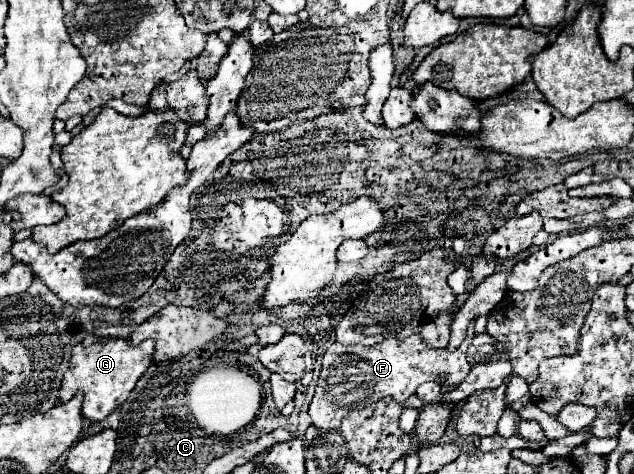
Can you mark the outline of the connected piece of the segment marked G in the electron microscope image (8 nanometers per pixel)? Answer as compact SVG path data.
M93 339L93 343L83 341L75 349L79 349L79 353L71 355L71 365L63 375L57 405L67 403L77 391L83 391L85 399L83 399L81 413L87 421L99 423L111 411L115 411L117 407L121 407L125 403L125 399L133 391L135 383L141 379L141 375L151 365L155 343L151 343L151 339L147 339L141 345L131 347L131 343L125 339Z

